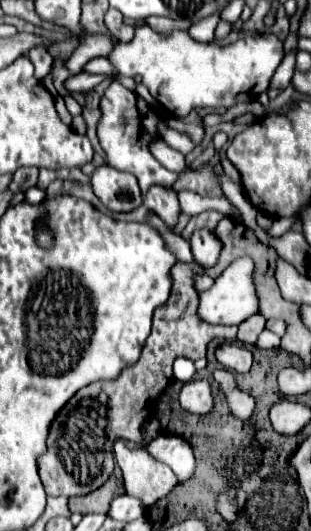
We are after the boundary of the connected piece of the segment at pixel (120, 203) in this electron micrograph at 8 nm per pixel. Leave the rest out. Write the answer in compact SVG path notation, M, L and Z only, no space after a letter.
M100 165L92 173L94 195L110 211L134 211L142 205L142 195L136 177L132 173L122 173L110 165Z

